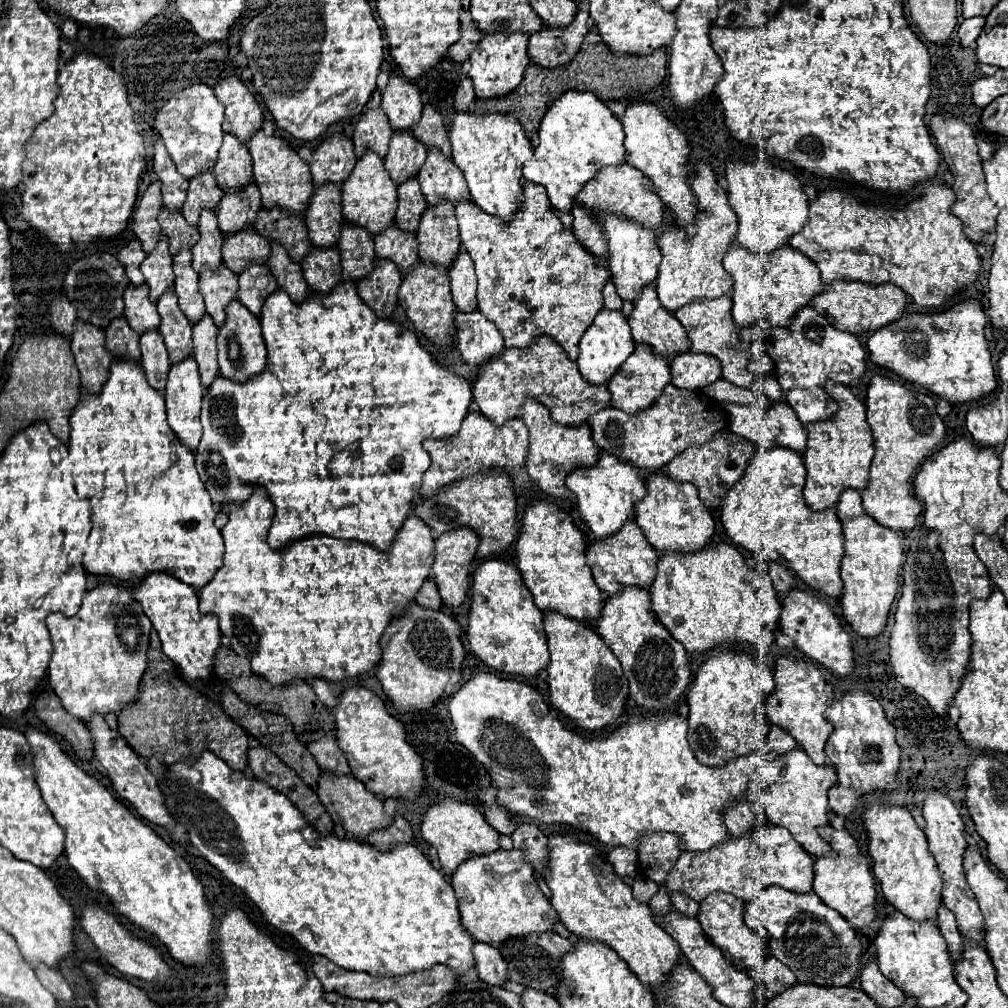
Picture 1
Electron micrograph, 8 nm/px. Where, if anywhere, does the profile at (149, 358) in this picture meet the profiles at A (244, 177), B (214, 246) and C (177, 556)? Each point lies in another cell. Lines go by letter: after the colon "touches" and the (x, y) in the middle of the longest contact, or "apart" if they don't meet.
A: apart
B: apart
C: touches (147, 380)

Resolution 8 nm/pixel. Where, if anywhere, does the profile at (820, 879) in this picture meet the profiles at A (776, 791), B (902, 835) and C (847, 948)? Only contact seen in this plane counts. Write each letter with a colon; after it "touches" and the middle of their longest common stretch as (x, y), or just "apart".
A: touches (824, 840)
B: touches (873, 872)
C: touches (834, 910)

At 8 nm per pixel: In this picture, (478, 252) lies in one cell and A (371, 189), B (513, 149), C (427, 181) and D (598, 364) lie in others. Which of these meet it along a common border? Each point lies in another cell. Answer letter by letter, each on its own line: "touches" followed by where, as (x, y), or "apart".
A: apart
B: touches (497, 214)
C: touches (461, 200)
D: touches (584, 333)

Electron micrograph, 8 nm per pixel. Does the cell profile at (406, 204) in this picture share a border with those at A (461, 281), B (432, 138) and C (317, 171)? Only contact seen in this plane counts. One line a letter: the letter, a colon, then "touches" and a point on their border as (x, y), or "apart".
A: apart
B: apart
C: apart

